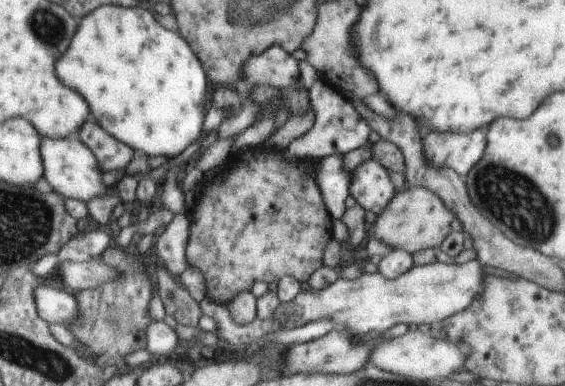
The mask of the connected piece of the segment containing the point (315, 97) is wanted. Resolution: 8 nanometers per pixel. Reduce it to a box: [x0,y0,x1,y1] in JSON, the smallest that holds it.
[284,79,372,162]

